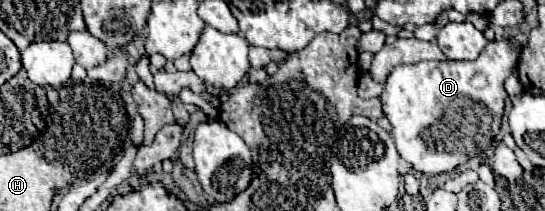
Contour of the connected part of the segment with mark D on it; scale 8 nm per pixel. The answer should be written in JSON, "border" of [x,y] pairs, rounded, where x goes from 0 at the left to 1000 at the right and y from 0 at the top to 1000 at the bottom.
{"border":[[[945,152],[938,180],[897,199],[875,284],[809,284],[809,294],[765,294],[732,303],[710,360],[706,417],[699,436],[703,540],[714,559],[721,616],[721,664],[739,758],[747,758],[761,806],[776,825],[813,825],[842,777],[857,768],[864,739],[894,711],[916,626],[923,502],[927,502],[927,408],[923,389],[941,360],[952,256],[963,227],[971,171],[963,152]]]}

